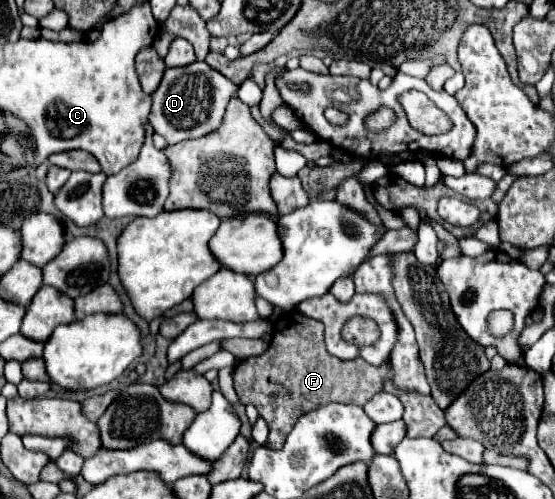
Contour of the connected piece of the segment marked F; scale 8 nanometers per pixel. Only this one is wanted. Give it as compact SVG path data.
M297 310L285 312L291 318L279 318L273 330L273 340L271 346L261 354L261 356L251 356L245 358L241 364L235 366L233 372L233 382L235 382L235 390L241 398L243 404L253 404L259 412L259 416L265 418L267 426L269 426L269 440L267 446L271 450L279 450L283 448L283 442L289 434L289 430L295 426L297 418L305 412L311 412L319 406L325 406L329 402L341 402L341 404L359 404L363 406L373 394L383 390L383 380L391 380L391 366L371 366L367 364L363 358L353 358L353 360L339 360L337 356L329 354L325 348L325 338L323 338L323 324L315 322L313 318L307 318L303 314L299 314Z

